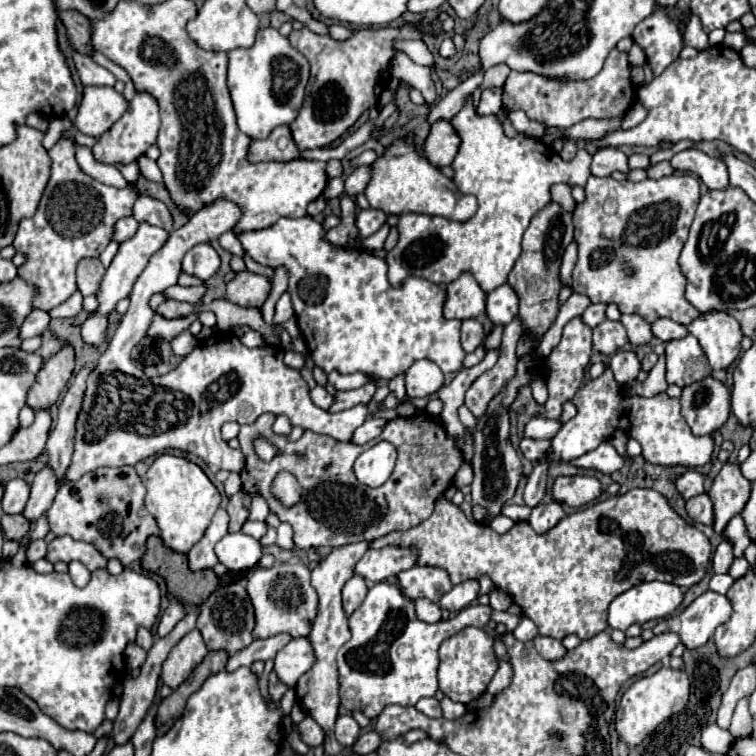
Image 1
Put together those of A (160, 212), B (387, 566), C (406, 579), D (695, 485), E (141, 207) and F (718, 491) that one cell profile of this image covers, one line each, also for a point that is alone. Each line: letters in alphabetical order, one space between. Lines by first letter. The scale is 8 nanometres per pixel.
A E
B
C
D
F

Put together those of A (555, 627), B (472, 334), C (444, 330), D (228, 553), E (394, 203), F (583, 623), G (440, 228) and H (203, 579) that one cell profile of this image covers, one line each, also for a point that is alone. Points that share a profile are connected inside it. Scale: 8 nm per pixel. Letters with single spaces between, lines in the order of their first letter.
A F
B
C
D
E
G
H

